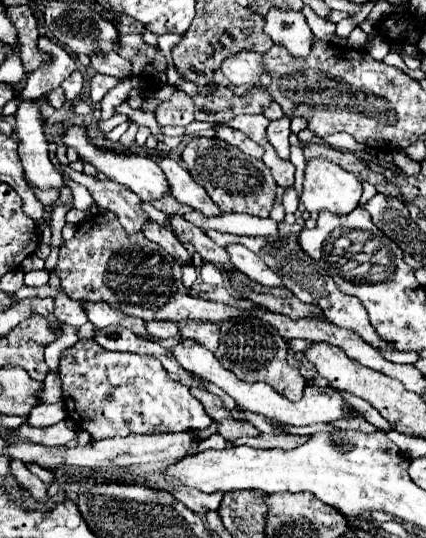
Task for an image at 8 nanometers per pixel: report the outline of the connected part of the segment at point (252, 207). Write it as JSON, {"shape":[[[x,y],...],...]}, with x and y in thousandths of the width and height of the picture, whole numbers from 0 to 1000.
{"shape":[[[453,257],[430,279],[430,301],[462,342],[472,342],[495,372],[523,394],[570,394],[608,405],[627,405],[636,379],[646,372],[646,335],[636,331],[636,316],[599,294],[575,290],[556,275],[538,271],[514,257]]]}

